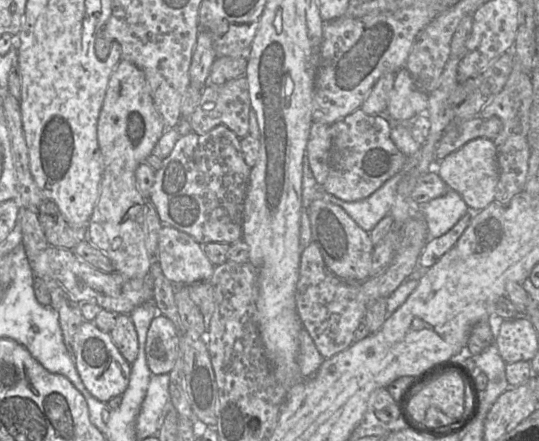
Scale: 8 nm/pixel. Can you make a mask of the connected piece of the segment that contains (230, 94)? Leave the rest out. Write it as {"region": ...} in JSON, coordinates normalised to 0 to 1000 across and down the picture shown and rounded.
{"region":[[[445,172],[414,190],[382,190],[373,209],[373,224],[351,268],[354,293],[375,306],[404,283],[416,283],[445,315],[462,304],[462,252],[466,231],[456,172]]]}

